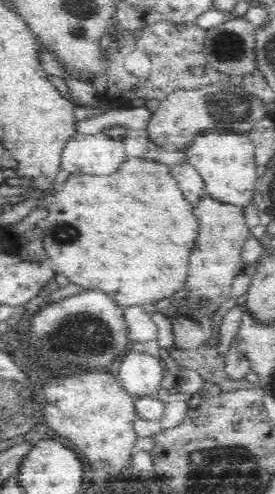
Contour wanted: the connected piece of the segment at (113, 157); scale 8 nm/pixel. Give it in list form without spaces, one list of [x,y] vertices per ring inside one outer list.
[[[75,133],[66,140],[61,167],[70,173],[104,175],[127,157],[120,140],[98,133]]]

